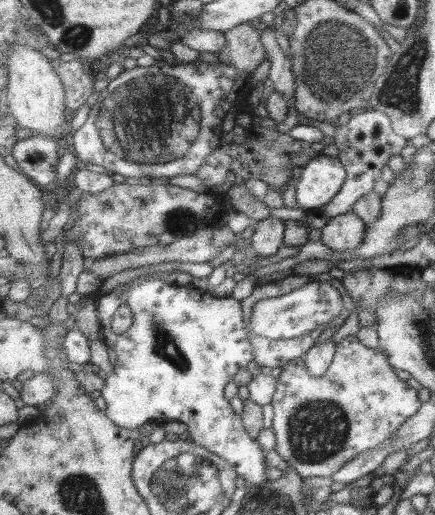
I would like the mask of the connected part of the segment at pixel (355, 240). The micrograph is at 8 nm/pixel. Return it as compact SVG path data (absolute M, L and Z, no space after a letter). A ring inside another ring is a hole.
M354 210L332 218L322 229L322 242L335 251L358 249L366 239L368 223Z

